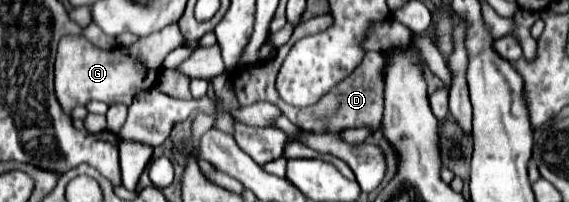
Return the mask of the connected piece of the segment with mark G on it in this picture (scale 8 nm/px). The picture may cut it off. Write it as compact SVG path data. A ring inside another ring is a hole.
M168 25L162 31L138 39L130 47L114 47L100 49L94 47L88 39L80 37L62 37L56 55L56 97L66 113L70 113L76 105L86 105L88 101L104 101L106 105L124 103L130 105L136 93L144 89L152 89L156 85L158 73L162 71L162 63L170 51L186 45L178 25Z

